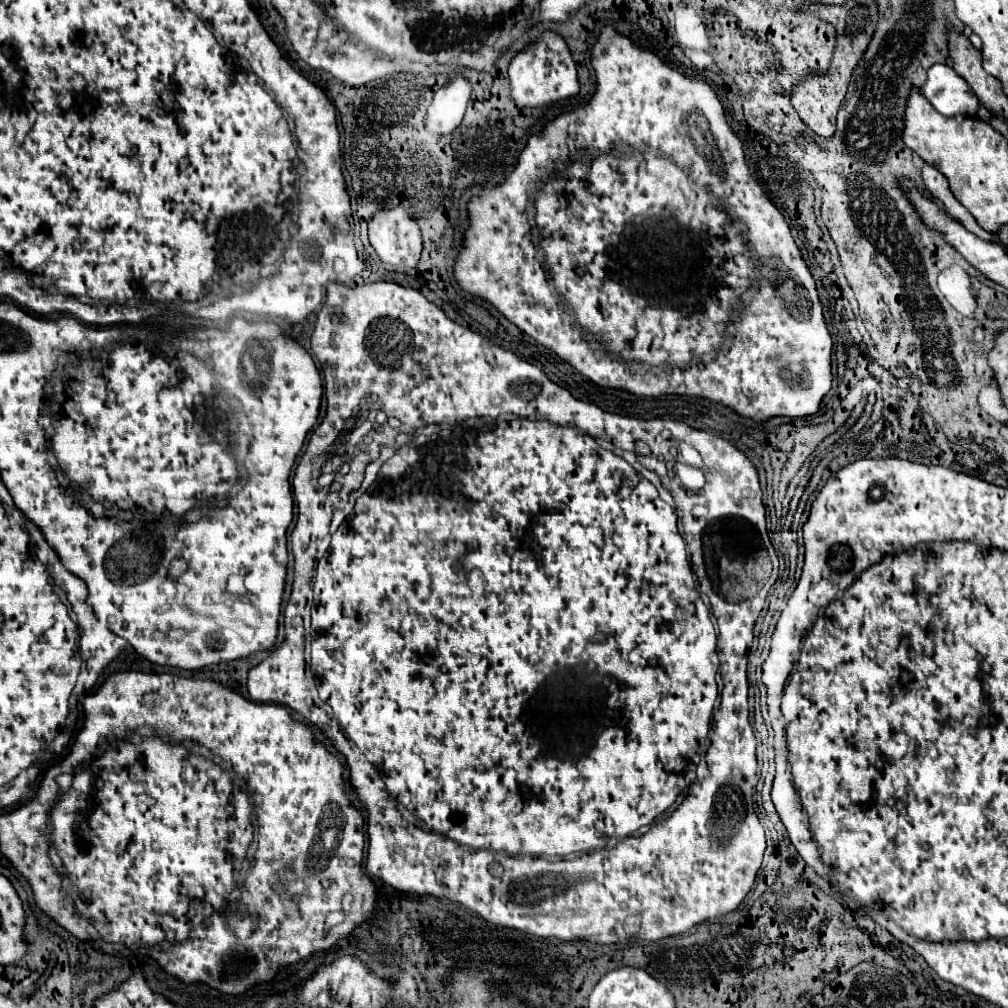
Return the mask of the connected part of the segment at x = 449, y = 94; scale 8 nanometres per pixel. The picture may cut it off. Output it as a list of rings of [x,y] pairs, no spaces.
[[[456,77],[446,87],[438,89],[432,97],[432,103],[426,109],[426,131],[434,135],[450,135],[460,125],[468,99],[470,85],[462,77]]]

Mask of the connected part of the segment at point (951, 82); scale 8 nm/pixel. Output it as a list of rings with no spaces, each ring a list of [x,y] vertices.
[[[936,65],[928,69],[928,79],[920,93],[930,101],[930,105],[946,115],[976,117],[980,101],[972,95],[968,83],[948,65]]]

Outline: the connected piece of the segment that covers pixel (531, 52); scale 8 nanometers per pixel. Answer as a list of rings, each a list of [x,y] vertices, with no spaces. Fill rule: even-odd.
[[[542,33],[542,37],[536,43],[520,51],[512,59],[508,73],[510,73],[510,99],[516,103],[518,109],[550,105],[560,99],[574,97],[580,89],[576,79],[576,65],[566,47],[566,41],[556,33]]]

